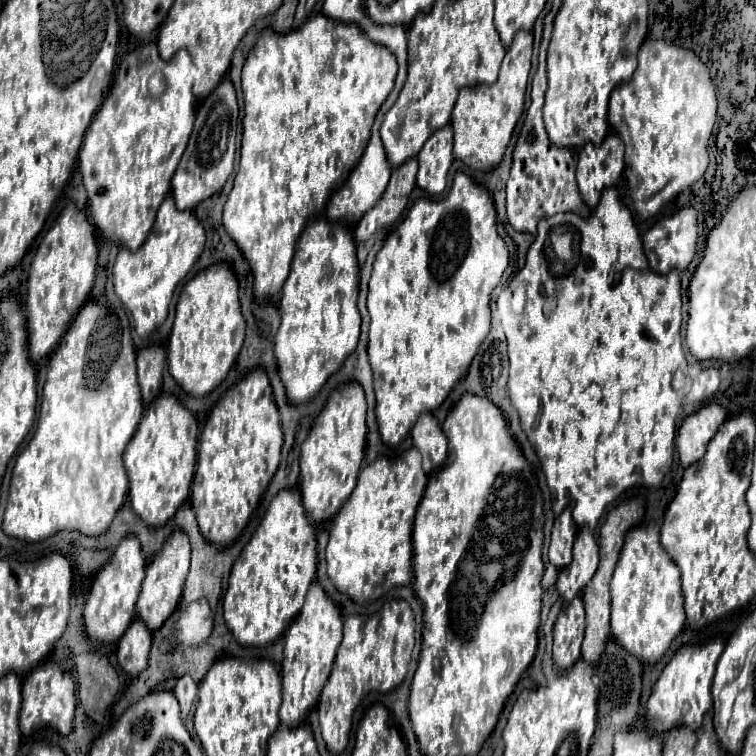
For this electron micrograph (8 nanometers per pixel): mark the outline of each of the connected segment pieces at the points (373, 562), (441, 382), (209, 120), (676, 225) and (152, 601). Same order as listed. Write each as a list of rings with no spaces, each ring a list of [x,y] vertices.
[[[412,447],[398,459],[390,461],[386,457],[378,457],[374,463],[362,467],[356,489],[332,519],[330,543],[326,547],[328,577],[340,593],[348,595],[360,605],[366,605],[386,595],[394,587],[412,583],[412,523],[426,483],[428,475],[422,471],[422,459],[416,447]]]
[[[456,173],[448,197],[432,199],[432,201],[430,199],[418,199],[412,205],[412,209],[408,211],[406,219],[386,237],[386,241],[384,241],[380,253],[376,255],[376,261],[374,261],[374,271],[372,271],[372,277],[370,277],[370,293],[368,293],[368,311],[370,311],[370,317],[372,317],[372,321],[370,321],[370,341],[368,341],[368,359],[370,359],[370,365],[372,365],[372,373],[374,373],[378,431],[380,431],[380,437],[386,445],[398,445],[408,435],[408,431],[416,423],[418,415],[424,413],[424,411],[432,411],[432,409],[440,407],[442,401],[448,397],[448,393],[454,389],[454,385],[466,375],[474,355],[478,353],[482,341],[486,339],[486,335],[490,331],[490,293],[500,283],[506,265],[508,265],[508,249],[506,249],[502,237],[496,231],[494,203],[490,199],[488,191],[482,189],[478,183],[474,183],[464,173]]]
[[[224,79],[200,105],[196,111],[194,131],[190,135],[188,149],[174,173],[172,195],[178,209],[192,209],[200,201],[218,193],[234,171],[236,155],[236,131],[238,131],[238,105],[236,93],[230,79]]]
[[[682,207],[676,215],[662,219],[658,225],[654,225],[644,237],[644,253],[648,259],[648,265],[654,273],[668,273],[672,269],[686,271],[688,265],[692,263],[696,255],[696,237],[698,237],[698,227],[696,227],[696,211],[692,207]]]
[[[174,531],[170,535],[170,539],[164,543],[162,551],[154,557],[154,561],[148,565],[146,569],[146,579],[142,583],[142,591],[136,603],[136,615],[144,619],[146,627],[150,627],[150,631],[156,631],[164,625],[164,621],[174,613],[174,609],[180,603],[180,595],[182,595],[182,587],[186,581],[190,569],[190,543],[188,543],[188,535],[184,535],[184,531]]]

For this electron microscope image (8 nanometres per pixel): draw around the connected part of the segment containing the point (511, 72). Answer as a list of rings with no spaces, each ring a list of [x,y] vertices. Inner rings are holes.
[[[520,31],[514,37],[512,47],[506,51],[498,79],[492,85],[478,85],[460,91],[452,111],[454,157],[464,161],[468,167],[480,171],[492,171],[504,159],[504,151],[524,111],[530,59],[532,59],[532,33]]]

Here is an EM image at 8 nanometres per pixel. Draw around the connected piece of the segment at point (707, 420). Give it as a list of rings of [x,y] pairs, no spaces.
[[[710,403],[710,405],[702,407],[700,411],[696,411],[694,415],[690,415],[682,423],[678,439],[676,439],[676,447],[678,447],[680,463],[684,467],[690,467],[692,463],[696,463],[698,459],[704,457],[710,439],[722,427],[726,417],[728,417],[728,413],[722,405]]]

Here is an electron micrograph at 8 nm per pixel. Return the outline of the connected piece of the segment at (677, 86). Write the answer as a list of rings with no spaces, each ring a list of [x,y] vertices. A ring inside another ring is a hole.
[[[646,39],[630,83],[610,95],[608,121],[626,149],[626,181],[642,221],[696,183],[708,167],[708,141],[716,123],[716,93],[706,65],[688,49]]]

